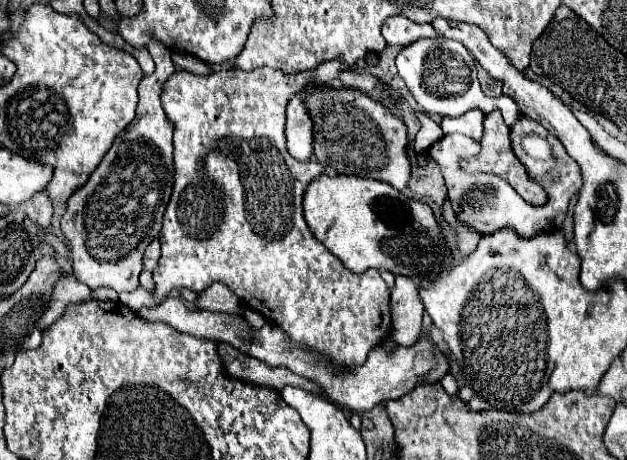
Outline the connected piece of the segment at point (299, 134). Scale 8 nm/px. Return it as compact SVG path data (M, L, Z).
M297 93L293 99L287 101L287 123L285 123L285 137L287 137L287 151L297 161L307 161L313 155L313 123L307 115L303 105L303 95Z

